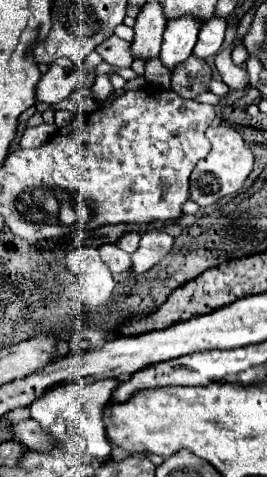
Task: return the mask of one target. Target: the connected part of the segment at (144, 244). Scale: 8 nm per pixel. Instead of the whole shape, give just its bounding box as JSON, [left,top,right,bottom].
[130,230,174,274]

